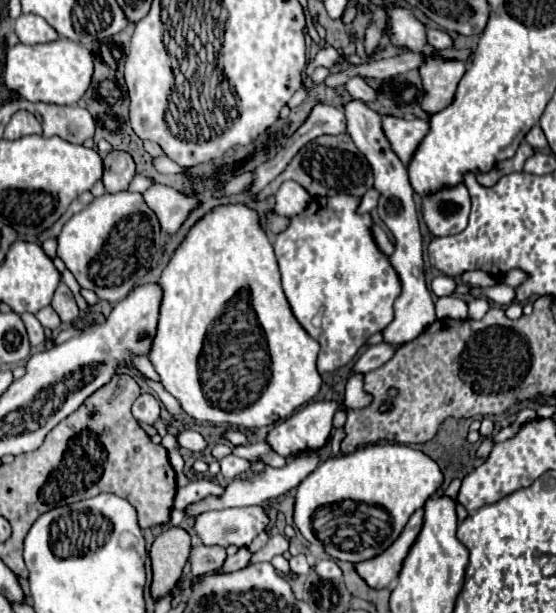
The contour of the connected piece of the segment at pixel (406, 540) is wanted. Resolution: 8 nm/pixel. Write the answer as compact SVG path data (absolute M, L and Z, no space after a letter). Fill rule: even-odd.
M418 509L408 525L404 527L402 535L394 541L394 545L390 545L390 549L386 549L382 555L370 559L370 561L364 561L364 563L358 563L356 565L356 571L358 575L374 589L384 589L390 585L390 581L400 573L402 569L402 563L410 551L410 547L414 545L420 529L422 529L422 521L424 521L424 509Z

